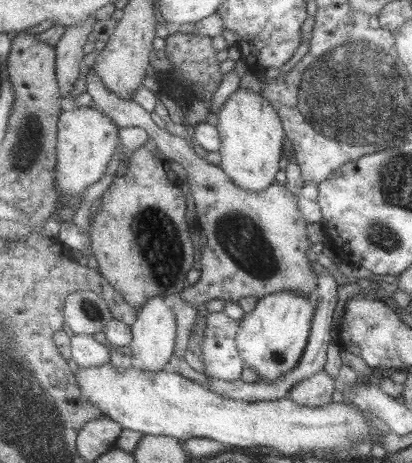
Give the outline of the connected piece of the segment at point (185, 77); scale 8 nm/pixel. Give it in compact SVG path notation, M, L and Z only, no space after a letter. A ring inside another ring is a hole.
M171 27L170 34L163 37L165 42L164 54L165 58L172 64L172 69L166 71L166 76L164 78L159 78L157 75L157 80L160 85L160 90L158 96L165 96L172 99L172 101L181 104L184 101L202 101L206 107L211 111L211 99L212 94L218 90L218 88L223 88L224 86L220 84L220 80L223 78L223 74L219 70L219 62L216 60L217 51L211 43L211 38L209 36L195 35L194 33L182 33L176 30L175 27ZM193 89L202 90L202 96L197 96Z

